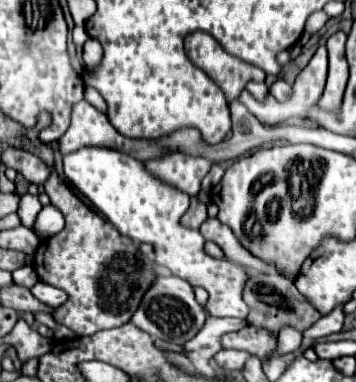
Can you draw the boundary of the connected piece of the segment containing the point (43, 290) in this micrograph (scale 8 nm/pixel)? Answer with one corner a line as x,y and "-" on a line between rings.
37,282
37,284
31,288
31,294
33,294
39,302
43,302
43,304
47,304
47,306
51,306
51,308
61,306
61,304
67,300
67,294
65,294
63,290
55,288
55,286
49,286
49,284
43,284
43,282

